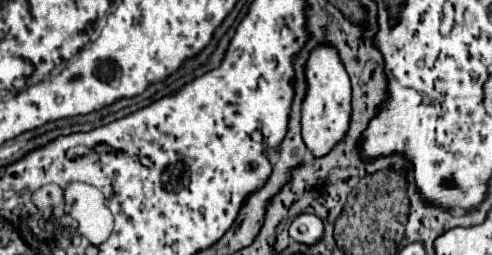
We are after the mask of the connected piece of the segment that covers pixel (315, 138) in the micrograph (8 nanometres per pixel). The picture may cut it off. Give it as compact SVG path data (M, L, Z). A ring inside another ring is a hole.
M329 45L317 47L307 61L307 97L303 101L303 141L313 157L325 157L349 131L351 121L351 83L347 71Z

